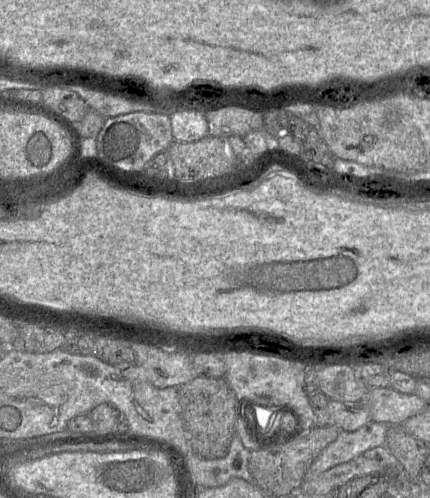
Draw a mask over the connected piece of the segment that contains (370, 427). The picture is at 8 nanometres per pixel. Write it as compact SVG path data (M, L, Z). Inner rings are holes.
M369 421L352 432L340 430L337 438L311 463L304 475L304 482L313 480L338 464L361 456L367 450L385 445L388 428L388 424Z

